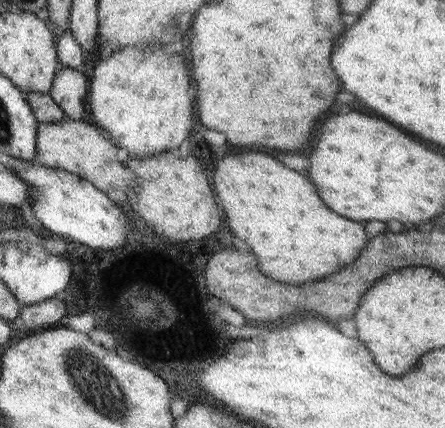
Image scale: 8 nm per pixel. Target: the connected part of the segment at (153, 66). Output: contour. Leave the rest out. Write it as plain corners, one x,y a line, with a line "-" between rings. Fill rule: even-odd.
158,43
150,47
124,47
122,51
113,51
106,61
91,63
88,70
89,88
86,103
94,125
105,133
118,148
128,150
129,157
150,157
164,151
178,151
194,127
194,109
190,99
190,75
184,59
178,53
166,53

